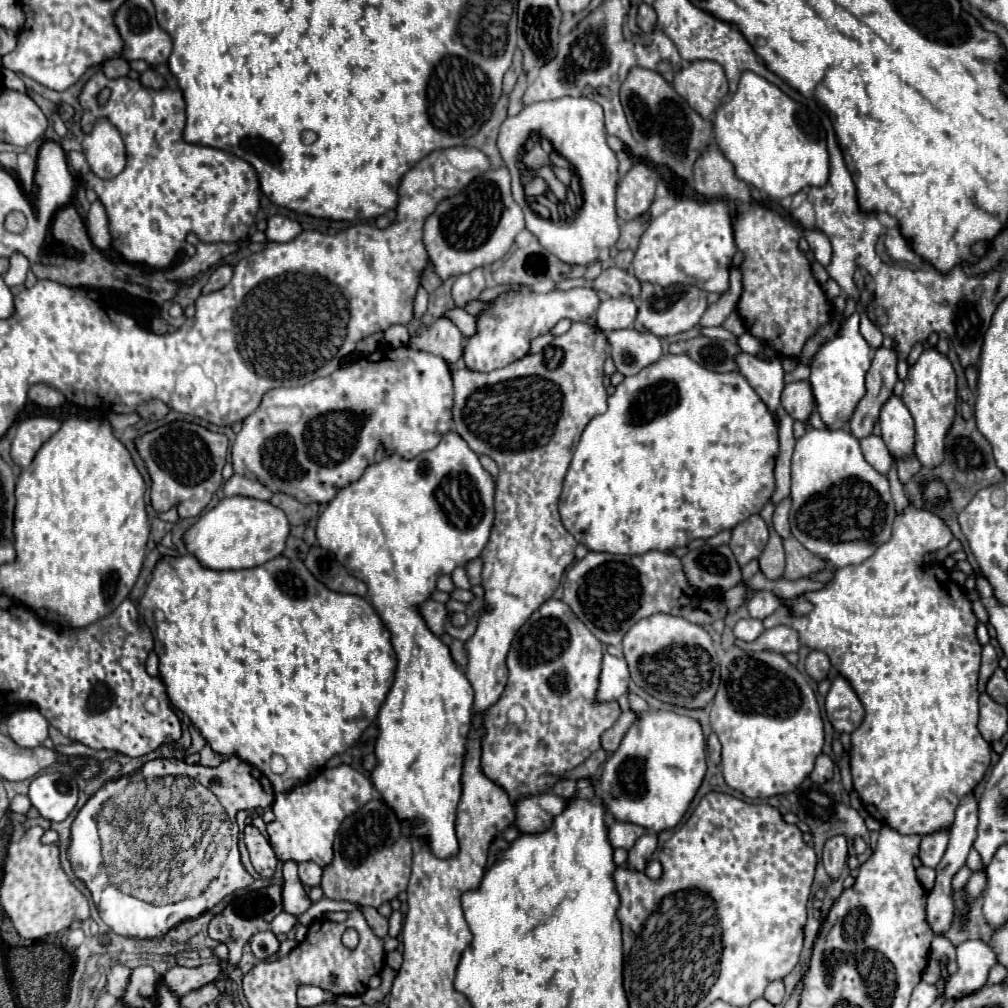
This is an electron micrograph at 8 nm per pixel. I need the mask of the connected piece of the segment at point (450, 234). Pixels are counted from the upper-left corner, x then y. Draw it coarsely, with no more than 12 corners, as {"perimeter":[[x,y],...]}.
{"perimeter":[[510,171],[438,203],[422,243],[446,281],[502,259],[522,229]]}

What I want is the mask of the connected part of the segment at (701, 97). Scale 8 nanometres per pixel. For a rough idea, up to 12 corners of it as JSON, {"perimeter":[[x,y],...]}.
{"perimeter":[[714,61],[690,63],[672,85],[704,119],[728,93]]}

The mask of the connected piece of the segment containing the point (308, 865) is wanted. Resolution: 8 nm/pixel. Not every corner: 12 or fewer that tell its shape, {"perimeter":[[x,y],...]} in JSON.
{"perimeter":[[298,863],[298,877],[306,887],[320,883],[322,867]]}

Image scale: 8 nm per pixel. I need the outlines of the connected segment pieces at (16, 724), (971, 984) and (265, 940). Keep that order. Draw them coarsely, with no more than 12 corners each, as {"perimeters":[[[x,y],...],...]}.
{"perimeters":[[[26,707],[8,717],[8,733],[20,747],[48,737],[48,719]],[[984,941],[958,945],[948,999],[982,989],[996,953]],[[272,931],[256,933],[250,947],[258,959],[276,953],[278,939]]]}

